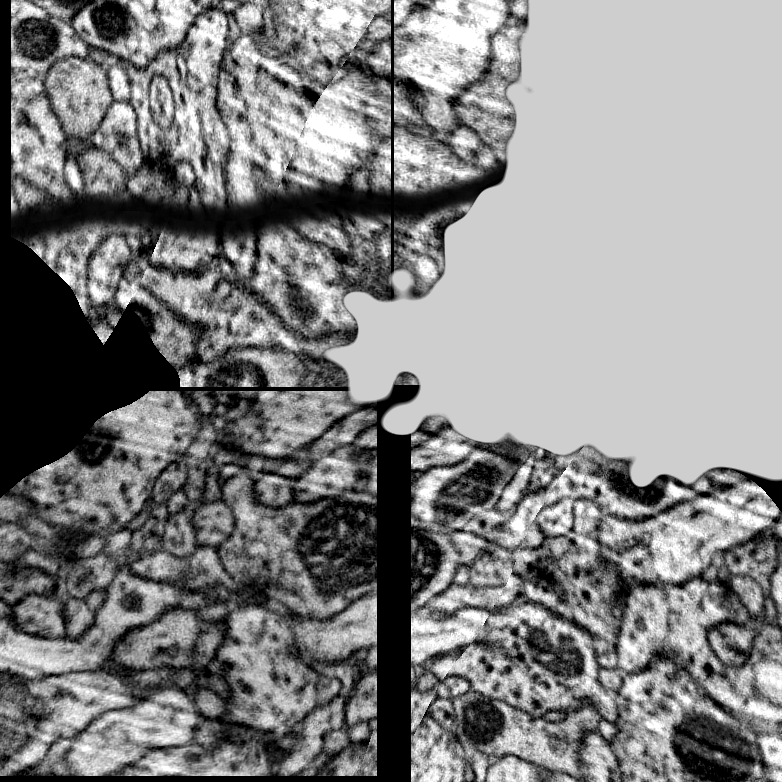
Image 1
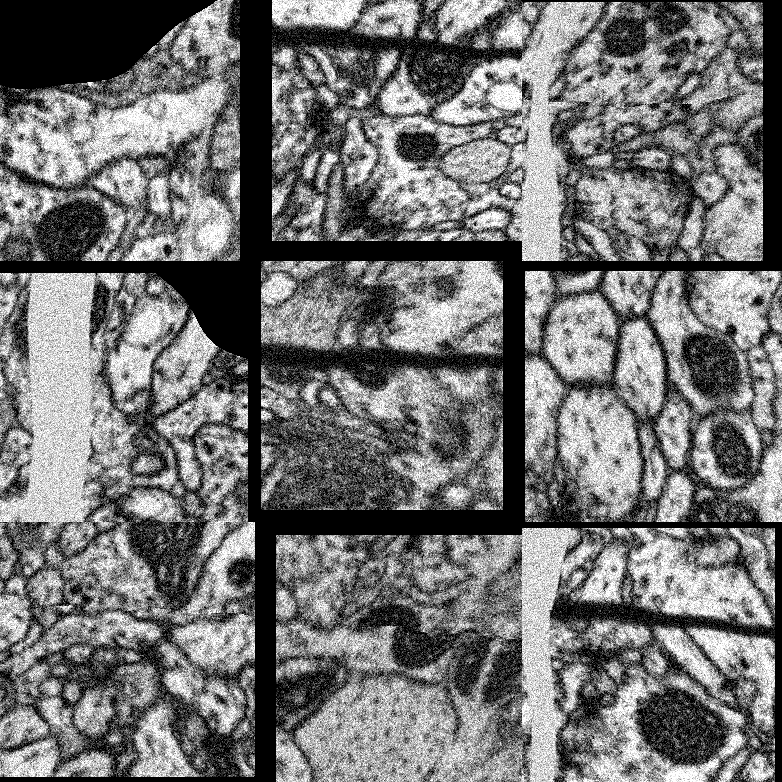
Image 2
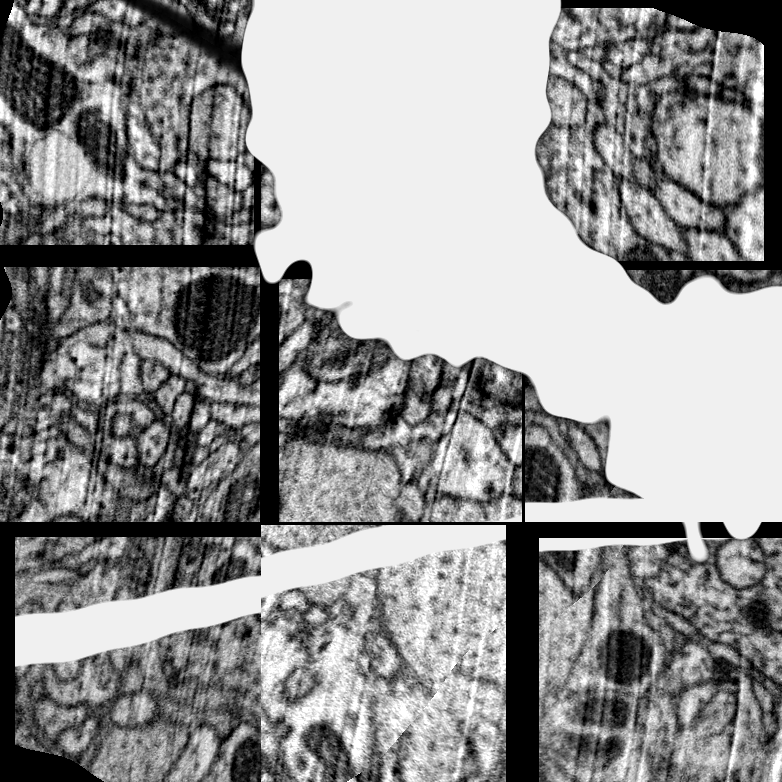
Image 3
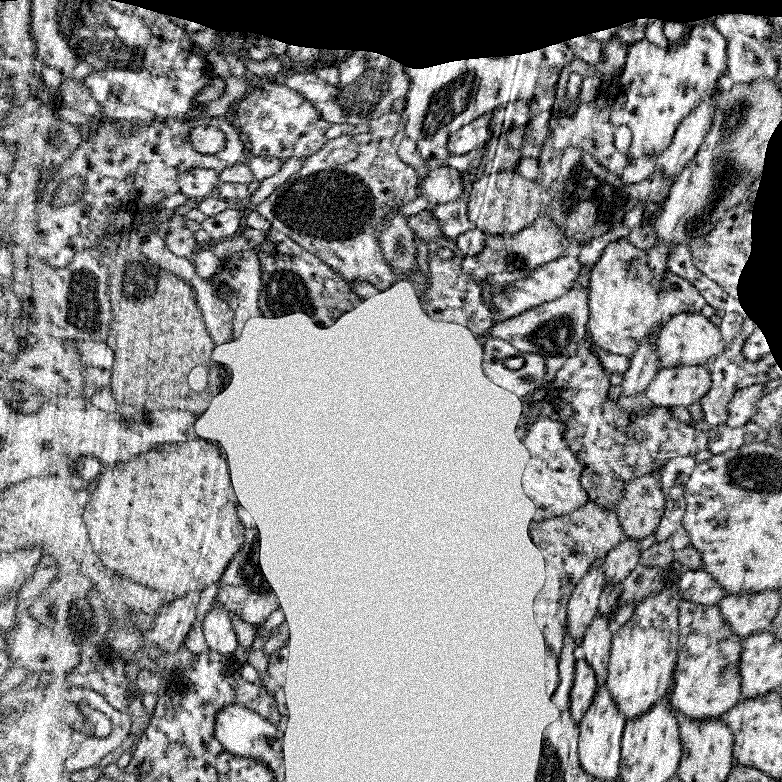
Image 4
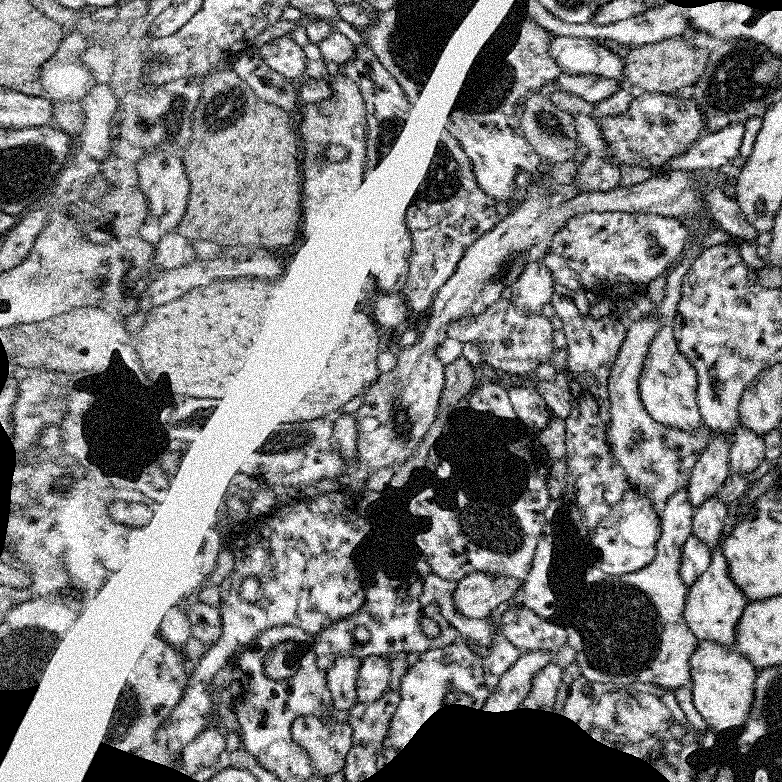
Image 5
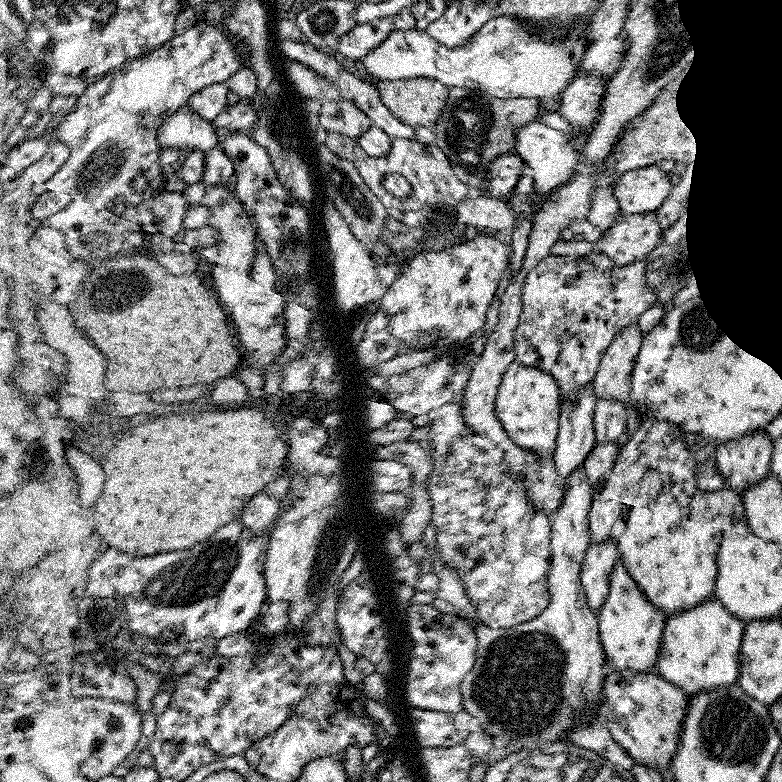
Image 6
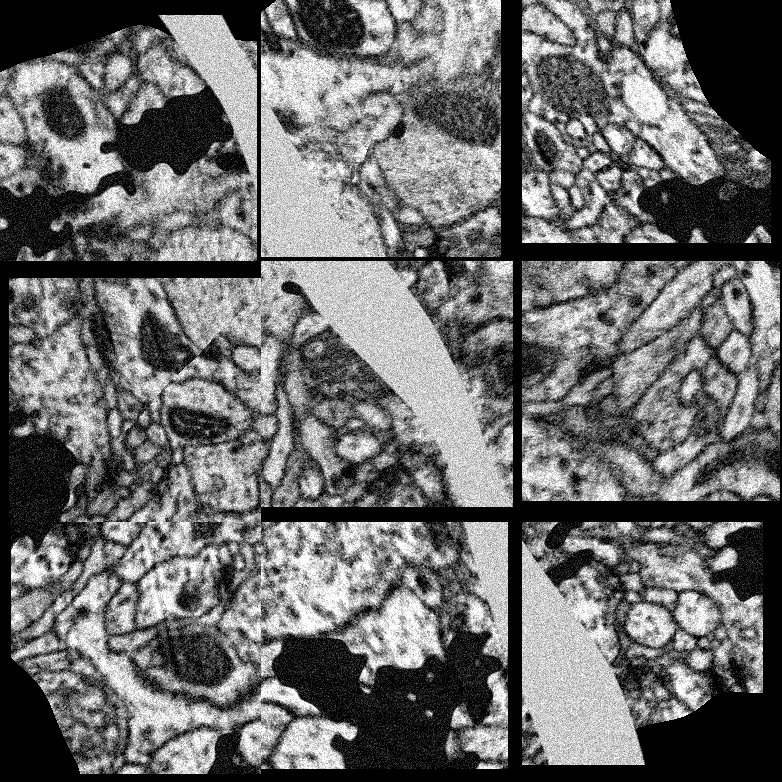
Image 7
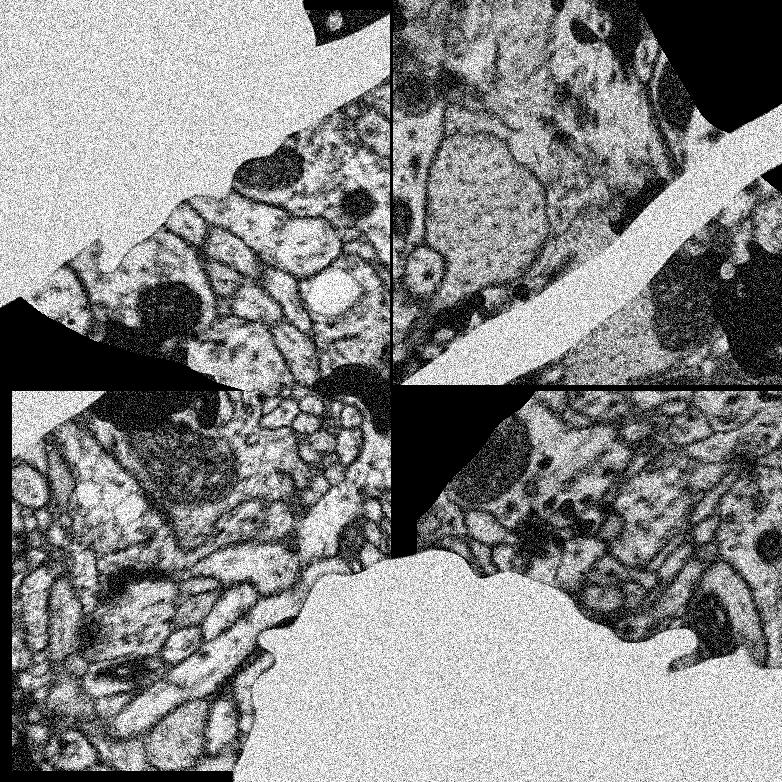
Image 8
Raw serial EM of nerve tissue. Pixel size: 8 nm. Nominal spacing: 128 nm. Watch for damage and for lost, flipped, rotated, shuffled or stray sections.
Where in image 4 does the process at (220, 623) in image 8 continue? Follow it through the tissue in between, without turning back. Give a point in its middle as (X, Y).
(453, 217)

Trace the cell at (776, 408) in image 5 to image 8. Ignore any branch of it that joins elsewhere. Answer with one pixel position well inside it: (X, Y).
(294, 345)

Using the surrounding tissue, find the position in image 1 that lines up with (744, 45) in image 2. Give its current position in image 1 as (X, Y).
(608, 737)

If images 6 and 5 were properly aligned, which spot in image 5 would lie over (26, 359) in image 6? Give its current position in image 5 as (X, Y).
(116, 190)

